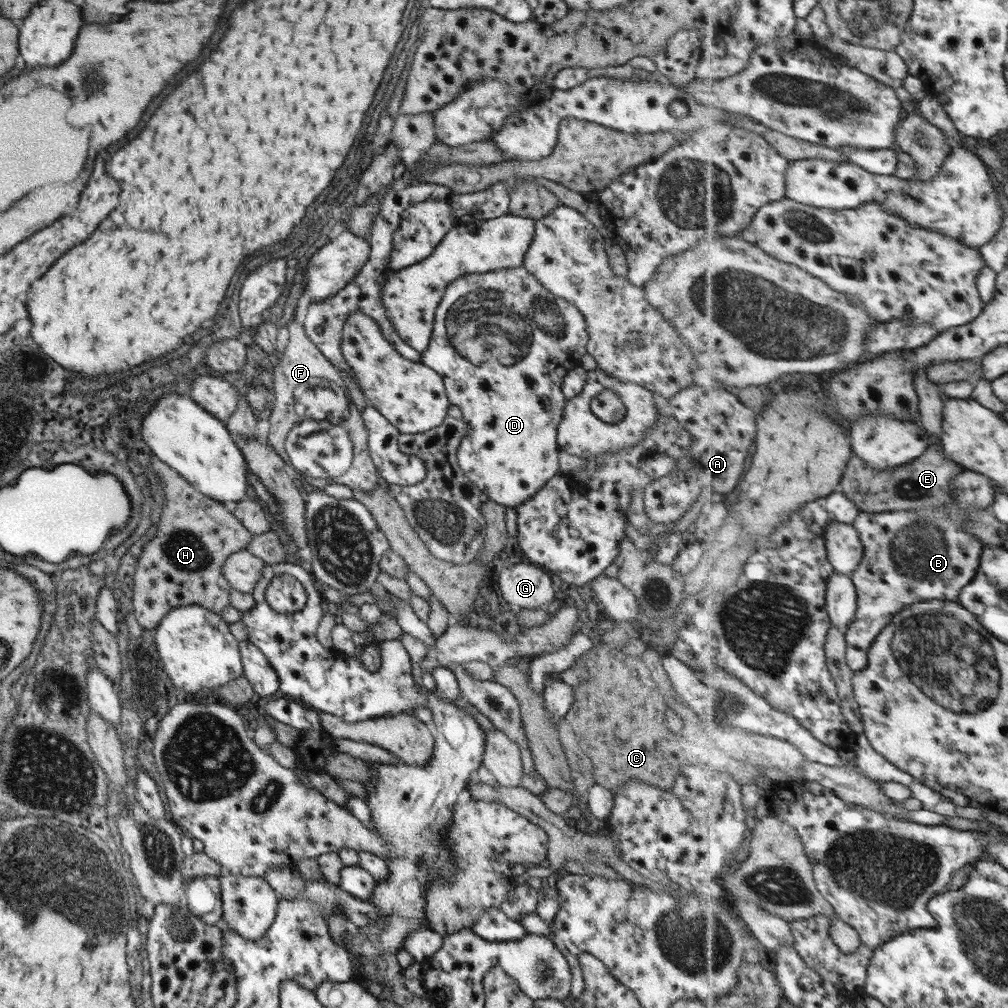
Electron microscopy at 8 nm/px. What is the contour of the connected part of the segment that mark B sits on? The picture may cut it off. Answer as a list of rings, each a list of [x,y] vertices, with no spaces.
[[[967,470],[961,475],[957,475],[953,480],[952,488],[956,490],[956,492],[953,492],[953,500],[955,501],[953,508],[940,508],[939,510],[936,510],[936,508],[928,508],[928,510],[902,510],[901,512],[890,513],[861,512],[861,516],[856,520],[855,525],[857,526],[858,531],[861,532],[863,541],[865,542],[866,557],[863,560],[862,566],[858,567],[858,570],[853,574],[853,579],[855,580],[859,594],[859,608],[857,612],[857,620],[851,625],[850,631],[846,633],[846,638],[849,641],[849,663],[856,672],[869,667],[869,653],[873,644],[877,642],[878,636],[882,635],[882,632],[885,631],[890,624],[893,624],[895,617],[898,614],[901,614],[901,612],[904,612],[908,606],[926,602],[926,596],[928,596],[928,600],[934,600],[934,598],[942,598],[942,600],[961,600],[960,594],[962,594],[962,590],[964,590],[972,580],[975,580],[976,575],[981,568],[983,553],[987,548],[978,535],[974,535],[971,530],[965,529],[965,522],[975,511],[984,511],[994,507],[998,495],[996,486],[995,481],[992,481],[988,476],[982,474],[982,472]]]

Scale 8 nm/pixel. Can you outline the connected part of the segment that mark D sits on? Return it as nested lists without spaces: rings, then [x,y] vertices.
[[[523,266],[502,268],[495,272],[470,274],[458,278],[446,286],[444,296],[435,313],[431,339],[428,348],[421,353],[421,362],[435,370],[444,379],[450,404],[460,408],[462,419],[470,425],[470,432],[466,432],[465,439],[458,446],[458,463],[462,471],[466,473],[466,477],[490,500],[504,507],[516,508],[535,496],[559,471],[556,428],[558,428],[558,422],[562,420],[562,412],[564,412],[564,404],[567,400],[562,393],[561,379],[570,370],[579,366],[582,356],[587,353],[588,332],[585,316],[571,302],[560,299],[546,290],[543,284],[530,275]]]

